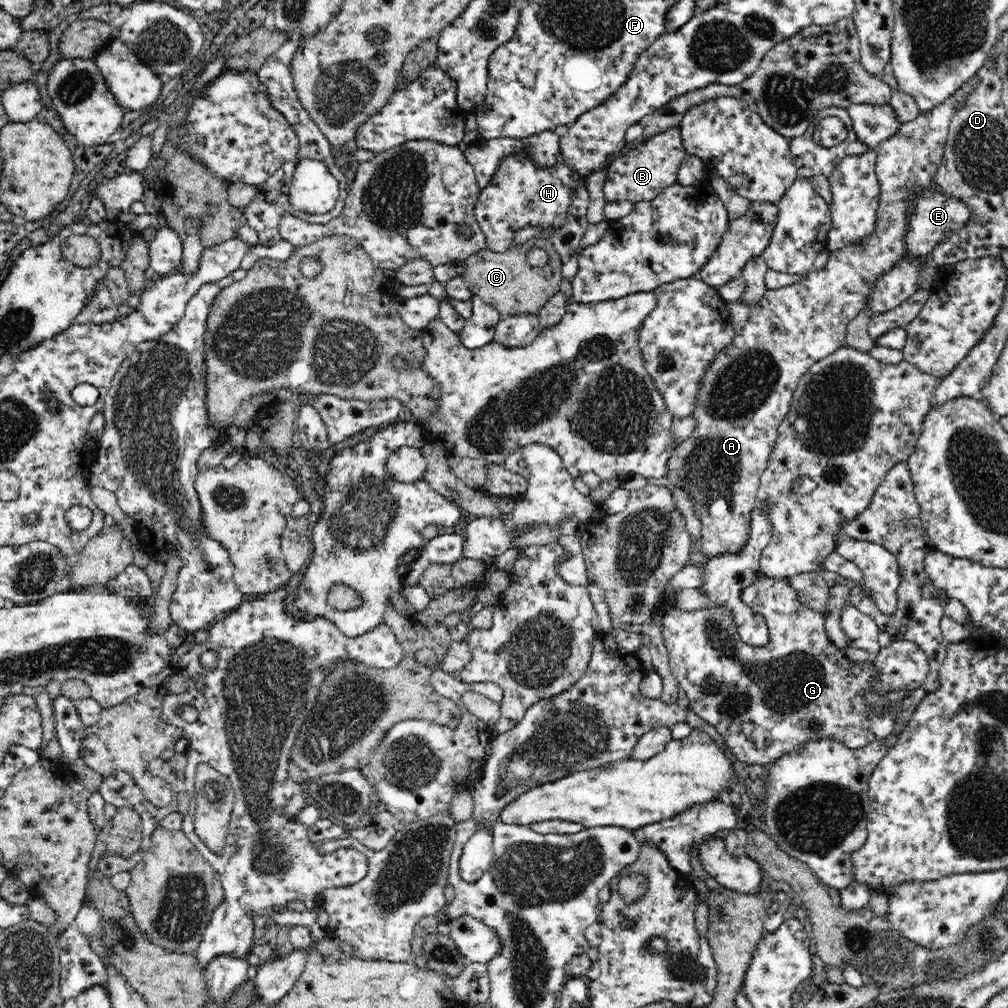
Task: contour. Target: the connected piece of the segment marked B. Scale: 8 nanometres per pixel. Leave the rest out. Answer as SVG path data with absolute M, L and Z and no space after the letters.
M678 126L651 136L625 155L620 154L614 163L609 164L603 180L603 198L614 204L623 200L635 203L654 200L663 188L677 183L677 174L687 153Z

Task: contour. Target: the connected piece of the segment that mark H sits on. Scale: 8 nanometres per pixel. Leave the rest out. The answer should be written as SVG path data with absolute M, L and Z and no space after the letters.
M527 156L506 158L494 173L490 184L479 194L474 216L485 236L485 248L505 252L514 246L516 232L524 226L560 228L566 222L570 208L570 192L584 186L586 177L571 170L560 156L556 169L539 169Z

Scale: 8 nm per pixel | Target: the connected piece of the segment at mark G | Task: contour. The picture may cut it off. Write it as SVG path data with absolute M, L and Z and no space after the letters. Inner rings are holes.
M760 575L758 580L750 587L746 587L742 594L746 604L749 604L750 608L754 608L754 611L760 612L769 625L769 637L770 644L766 644L765 647L756 647L746 645L739 639L738 631L735 630L734 622L731 622L730 614L727 614L727 610L721 610L721 608L709 607L700 610L684 611L678 609L678 607L667 608L661 616L661 629L663 640L666 644L666 649L669 650L669 665L671 671L679 682L680 688L686 692L686 696L689 700L690 708L700 716L714 726L725 740L726 746L730 749L732 754L746 764L761 764L769 765L772 761L778 760L779 757L786 753L792 752L802 746L803 743L809 743L813 740L830 739L834 738L835 742L842 743L842 746L850 749L864 748L867 744L872 742L881 742L882 739L886 739L889 734L892 734L894 730L896 703L891 707L888 705L885 711L876 713L876 711L868 711L868 705L866 705L867 699L864 699L864 694L868 694L869 688L867 688L867 682L871 679L871 676L875 673L871 668L871 659L865 662L853 662L850 658L846 657L844 650L838 649L829 639L825 631L825 617L822 614L810 609L808 605L800 603L800 599L797 597L798 591L789 583L788 579L773 579L766 575ZM751 727L762 728L762 732L766 734L766 738L772 742L770 746L756 746L750 738L749 730Z

